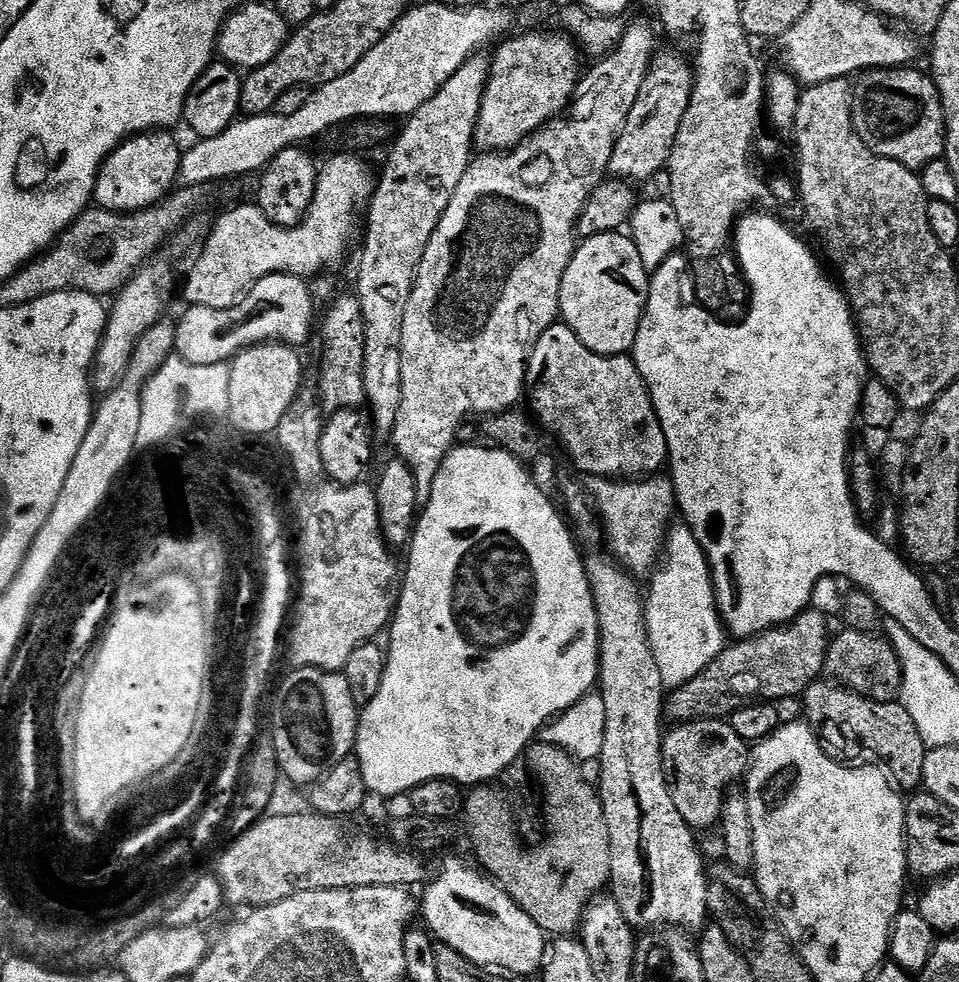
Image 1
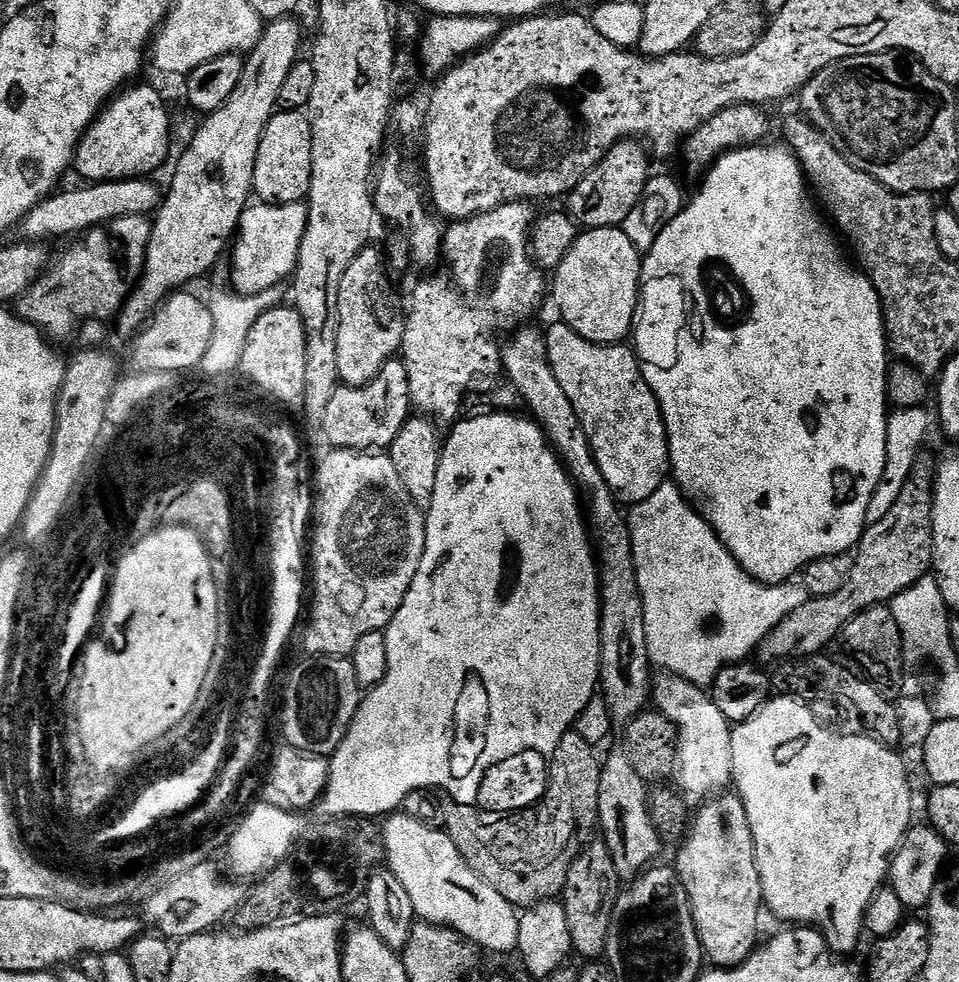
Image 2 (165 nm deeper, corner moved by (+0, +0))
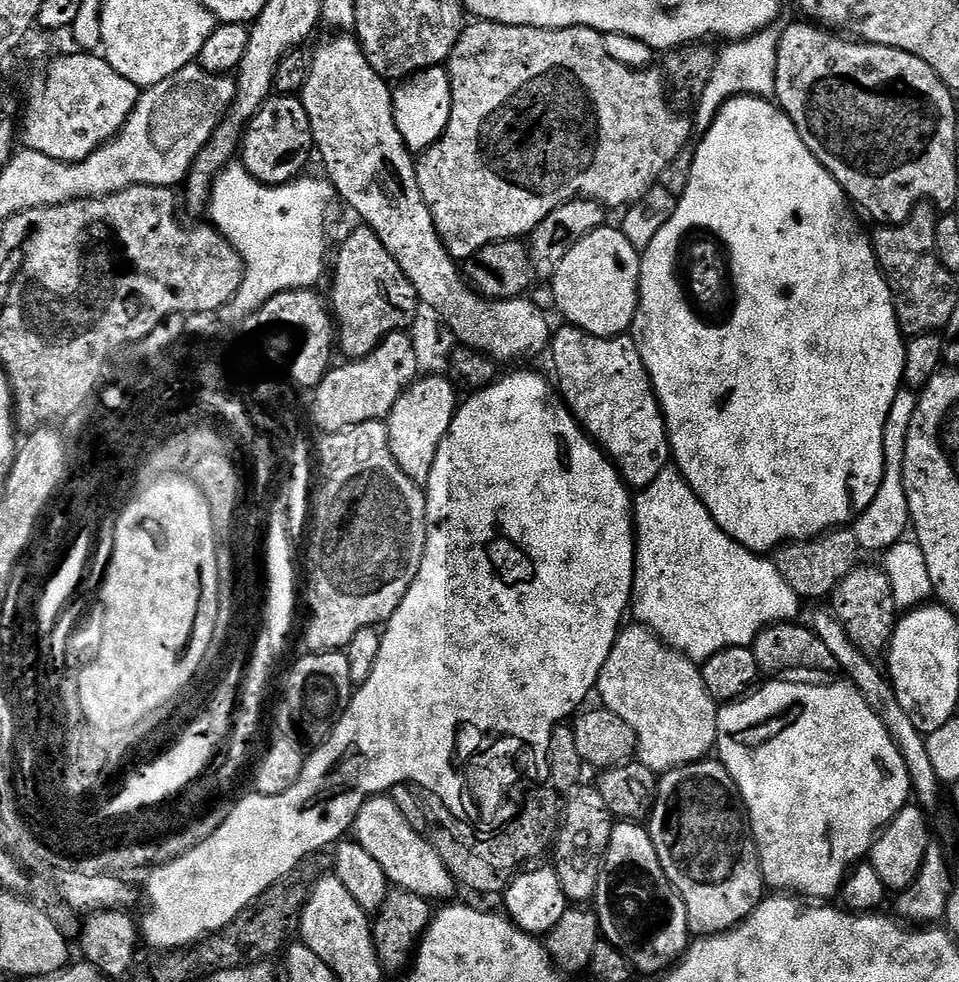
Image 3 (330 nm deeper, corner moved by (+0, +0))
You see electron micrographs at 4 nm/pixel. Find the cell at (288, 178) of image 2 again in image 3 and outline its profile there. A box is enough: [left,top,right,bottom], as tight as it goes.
[238,95,314,184]

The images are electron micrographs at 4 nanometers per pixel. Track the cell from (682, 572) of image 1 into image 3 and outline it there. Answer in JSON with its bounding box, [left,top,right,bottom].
[630,466,802,662]

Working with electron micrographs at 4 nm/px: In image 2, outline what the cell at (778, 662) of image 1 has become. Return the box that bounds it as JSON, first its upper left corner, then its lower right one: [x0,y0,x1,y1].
[758,454,934,662]

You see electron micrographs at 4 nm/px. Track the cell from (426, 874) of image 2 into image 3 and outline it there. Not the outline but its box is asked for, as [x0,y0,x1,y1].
[354,794,458,902]

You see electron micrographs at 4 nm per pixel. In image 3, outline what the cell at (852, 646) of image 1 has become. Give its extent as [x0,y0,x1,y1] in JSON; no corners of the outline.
[830,566,898,658]

